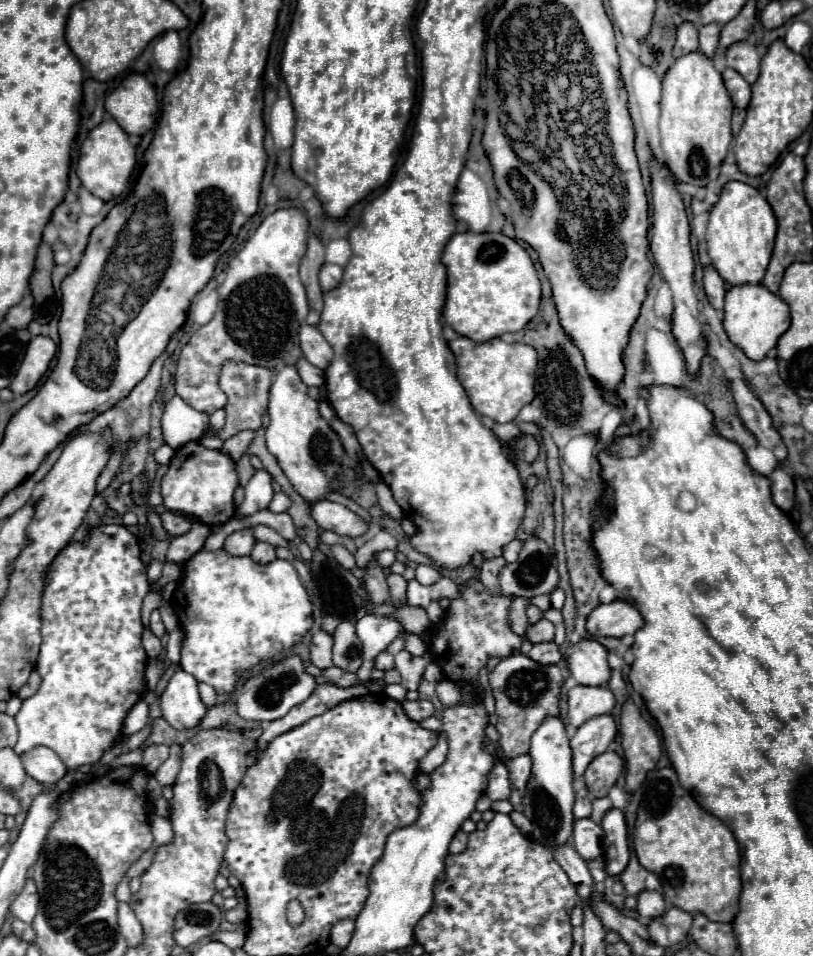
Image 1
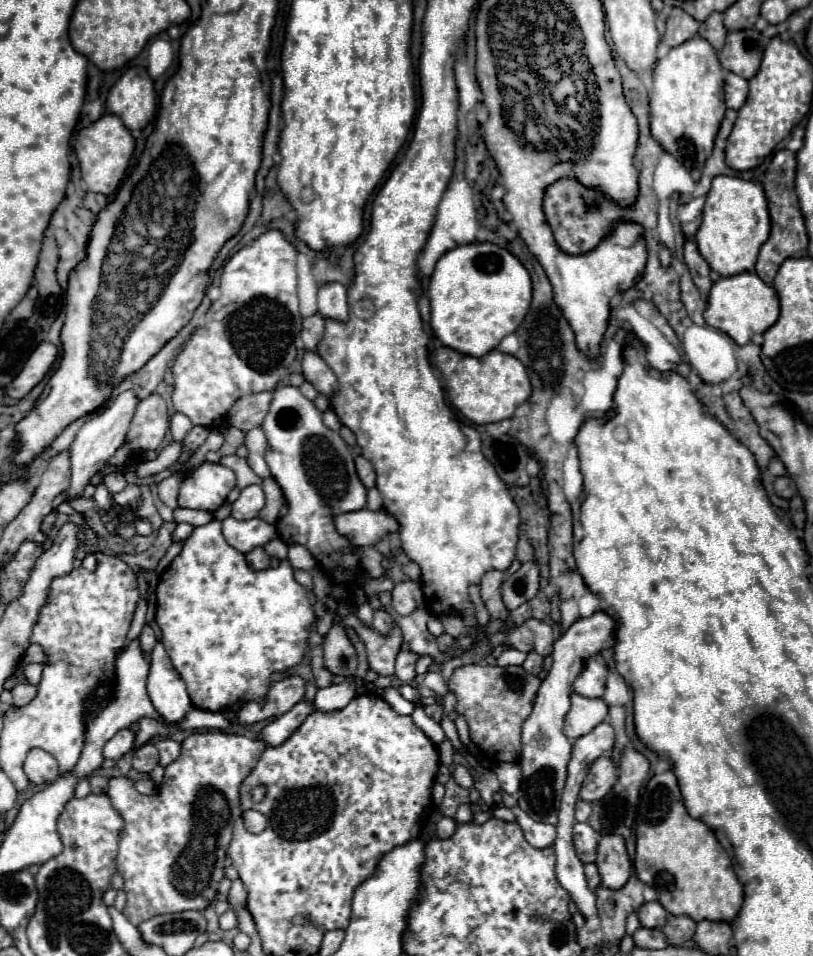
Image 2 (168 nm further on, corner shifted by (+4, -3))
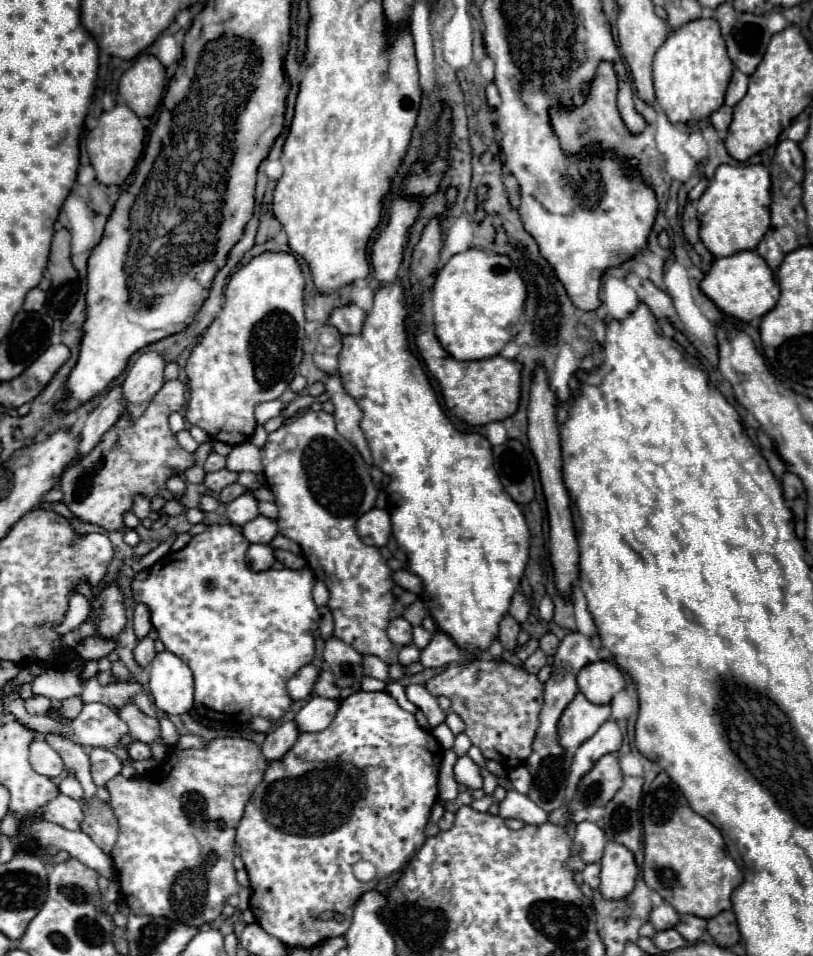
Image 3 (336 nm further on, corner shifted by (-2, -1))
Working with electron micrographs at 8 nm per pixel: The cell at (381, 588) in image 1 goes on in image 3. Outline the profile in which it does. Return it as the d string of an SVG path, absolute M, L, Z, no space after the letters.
M394 618L388 624L388 638L398 644L398 646L406 646L412 642L412 626L410 622L406 622L404 618Z

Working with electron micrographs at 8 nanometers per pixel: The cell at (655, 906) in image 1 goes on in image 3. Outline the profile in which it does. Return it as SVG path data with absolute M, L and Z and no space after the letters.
M660 904L650 912L650 922L656 930L668 930L678 922L678 912L670 904Z

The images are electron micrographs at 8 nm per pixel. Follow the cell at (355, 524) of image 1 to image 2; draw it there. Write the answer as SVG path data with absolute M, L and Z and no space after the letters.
M356 510L348 514L340 514L336 520L336 530L346 536L354 546L368 548L376 546L386 534L398 530L398 522L384 510Z

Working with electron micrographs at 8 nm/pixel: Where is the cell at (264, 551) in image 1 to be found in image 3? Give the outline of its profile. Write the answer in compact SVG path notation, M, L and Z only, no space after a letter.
M250 544L248 554L246 554L246 560L248 560L248 564L250 564L252 570L262 572L262 570L272 568L272 564L274 564L276 558L274 558L272 546L266 546L266 544Z

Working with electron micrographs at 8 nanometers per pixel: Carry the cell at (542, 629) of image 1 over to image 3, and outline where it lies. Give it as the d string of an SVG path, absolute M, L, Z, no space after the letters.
M548 632L548 634L544 634L540 640L540 650L544 652L544 654L548 654L548 656L552 656L554 652L556 652L556 648L558 648L558 638L552 634L552 632Z

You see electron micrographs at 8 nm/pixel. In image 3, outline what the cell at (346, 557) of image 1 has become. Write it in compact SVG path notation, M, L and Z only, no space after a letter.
M416 626L416 628L412 628L412 638L414 638L416 648L420 648L420 650L422 650L422 648L432 640L432 632L424 630L422 626Z

